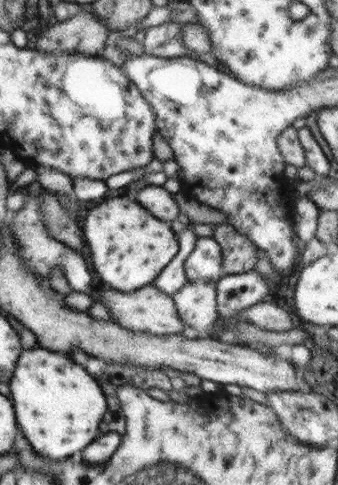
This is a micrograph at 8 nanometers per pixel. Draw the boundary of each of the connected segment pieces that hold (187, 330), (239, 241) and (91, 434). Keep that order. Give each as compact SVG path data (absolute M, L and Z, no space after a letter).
M196 281L186 284L173 296L184 330L180 335L188 339L204 337L206 330L220 319L216 302L216 284Z
M229 223L214 227L215 241L221 246L224 275L253 271L258 263L259 251L254 242Z
M36 344L22 349L9 380L15 420L38 455L50 461L66 459L84 450L98 434L98 424L106 414L106 394L98 382L69 355Z

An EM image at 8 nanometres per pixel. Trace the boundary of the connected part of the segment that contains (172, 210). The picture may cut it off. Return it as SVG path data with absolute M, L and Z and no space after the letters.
M146 185L136 194L136 200L160 220L174 220L180 213L174 194L162 185Z

